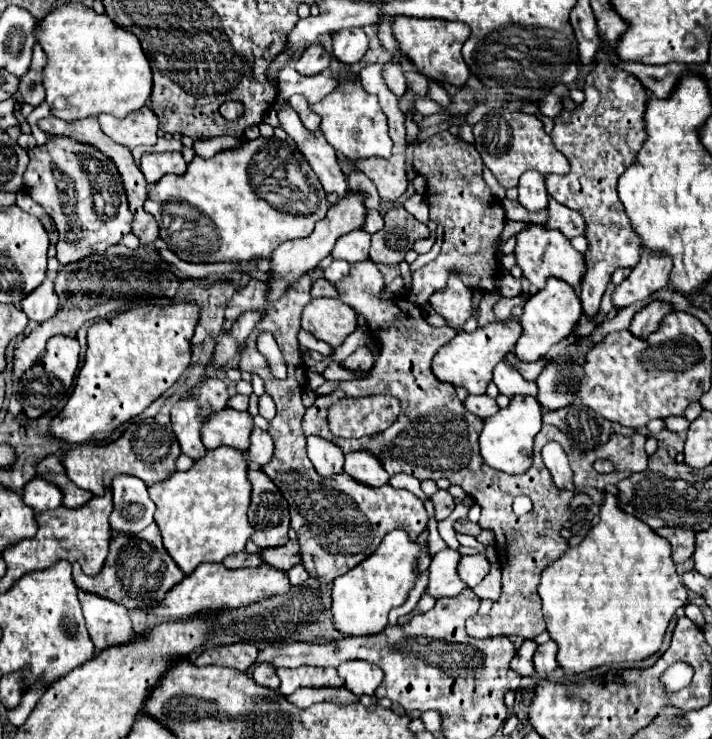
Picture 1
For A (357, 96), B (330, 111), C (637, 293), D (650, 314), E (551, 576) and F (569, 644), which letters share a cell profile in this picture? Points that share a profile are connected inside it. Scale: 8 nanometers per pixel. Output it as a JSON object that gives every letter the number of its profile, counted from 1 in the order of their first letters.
{"A":1,"B":1,"C":2,"D":3,"E":4,"F":4}

